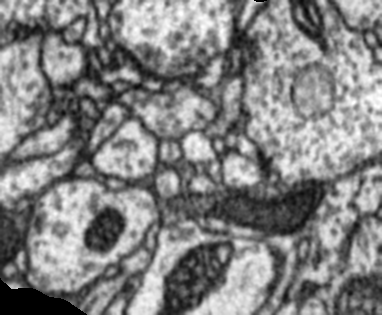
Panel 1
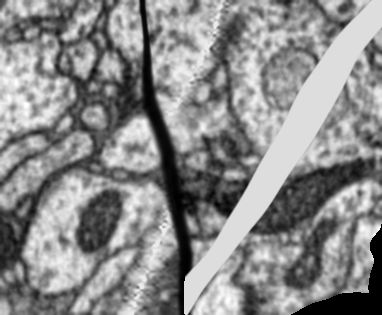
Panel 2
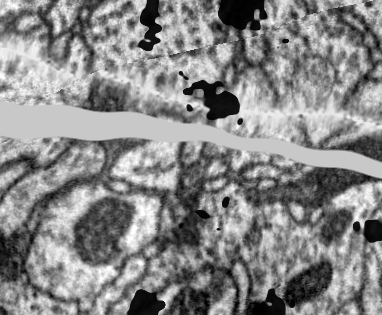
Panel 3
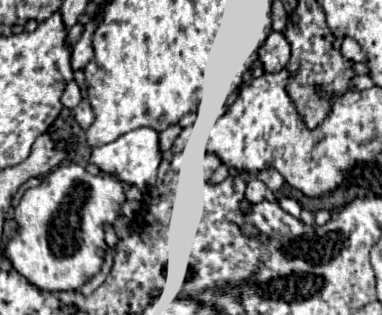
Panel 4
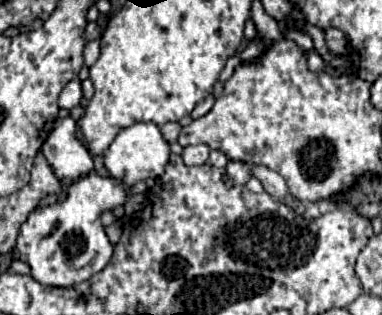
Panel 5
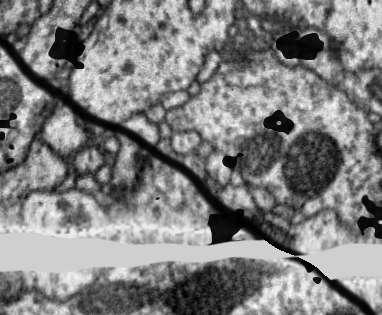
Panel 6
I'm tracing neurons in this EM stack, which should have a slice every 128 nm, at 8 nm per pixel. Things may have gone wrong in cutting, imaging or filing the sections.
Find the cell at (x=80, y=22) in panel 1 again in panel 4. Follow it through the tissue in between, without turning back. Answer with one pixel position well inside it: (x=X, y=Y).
(x=74, y=6)

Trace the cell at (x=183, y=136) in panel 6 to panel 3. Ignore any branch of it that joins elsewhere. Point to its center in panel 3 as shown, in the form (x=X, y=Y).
(x=215, y=168)

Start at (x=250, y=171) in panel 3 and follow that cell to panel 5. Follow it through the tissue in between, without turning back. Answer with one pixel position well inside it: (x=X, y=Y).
(x=274, y=184)

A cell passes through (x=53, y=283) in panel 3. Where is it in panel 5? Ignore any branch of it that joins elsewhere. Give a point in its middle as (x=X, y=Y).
(x=64, y=243)

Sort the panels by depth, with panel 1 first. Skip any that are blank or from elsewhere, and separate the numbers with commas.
1, 2, 3, 4, 5, 6

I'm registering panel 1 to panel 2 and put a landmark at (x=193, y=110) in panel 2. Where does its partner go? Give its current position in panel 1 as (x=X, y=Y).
(x=224, y=123)

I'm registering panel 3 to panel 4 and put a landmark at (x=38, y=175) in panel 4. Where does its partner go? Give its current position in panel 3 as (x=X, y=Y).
(x=56, y=194)

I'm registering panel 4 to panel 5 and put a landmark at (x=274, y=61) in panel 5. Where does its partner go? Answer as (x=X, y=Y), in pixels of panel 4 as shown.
(x=289, y=65)

